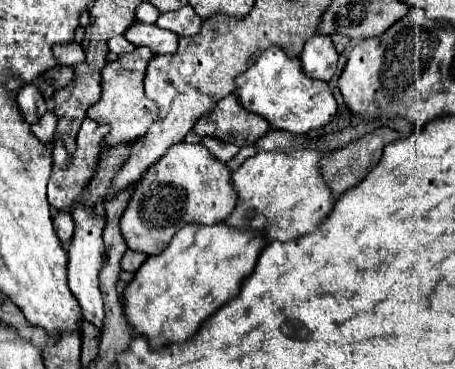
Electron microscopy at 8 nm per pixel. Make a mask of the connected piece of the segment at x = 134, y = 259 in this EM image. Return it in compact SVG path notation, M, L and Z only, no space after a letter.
M126 251L124 253L124 257L122 257L122 269L124 271L130 271L130 273L136 273L140 267L142 267L142 263L148 259L148 255L146 253L138 253L138 251Z

